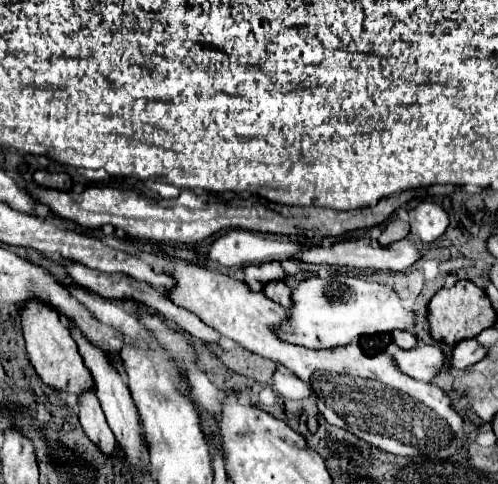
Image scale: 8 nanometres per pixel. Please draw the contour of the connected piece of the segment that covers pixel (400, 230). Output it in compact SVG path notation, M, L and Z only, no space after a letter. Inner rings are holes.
M393 219L383 227L379 243L389 245L389 243L395 243L395 241L401 241L401 239L407 237L407 233L409 233L409 223L405 223L401 219Z

